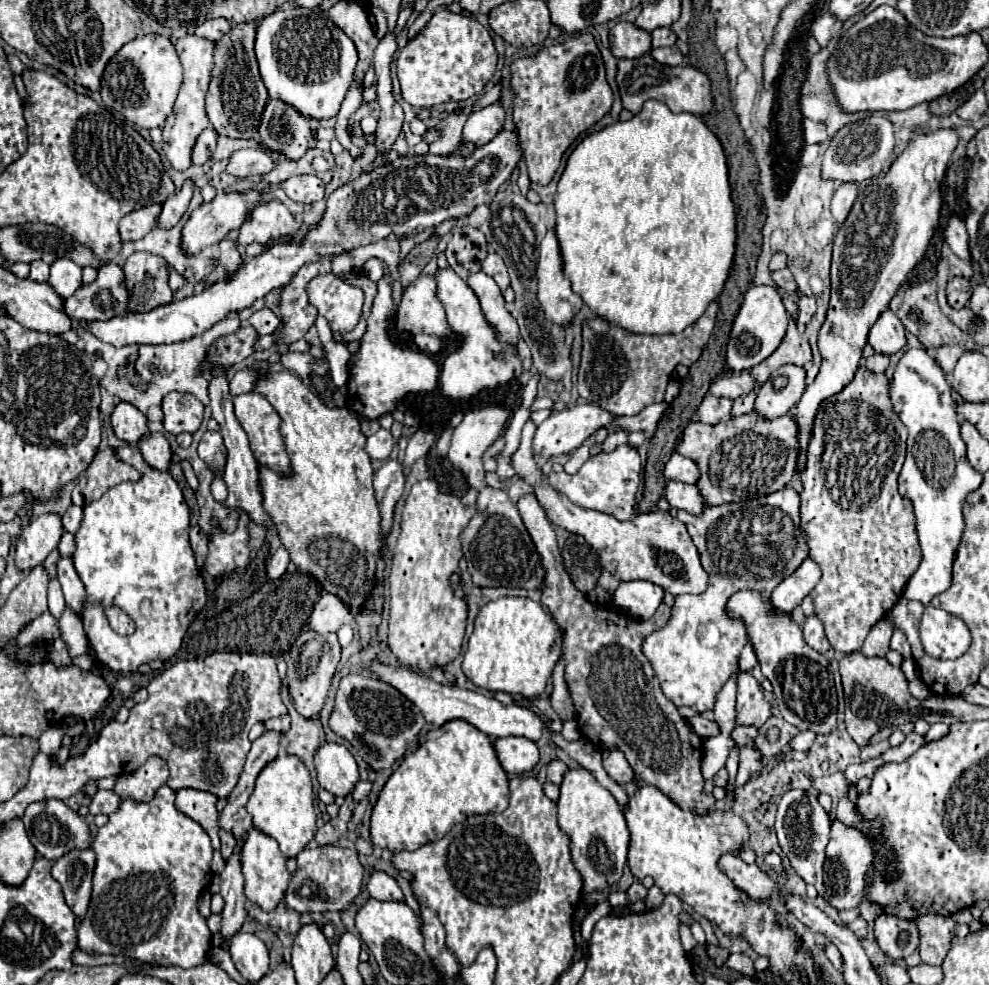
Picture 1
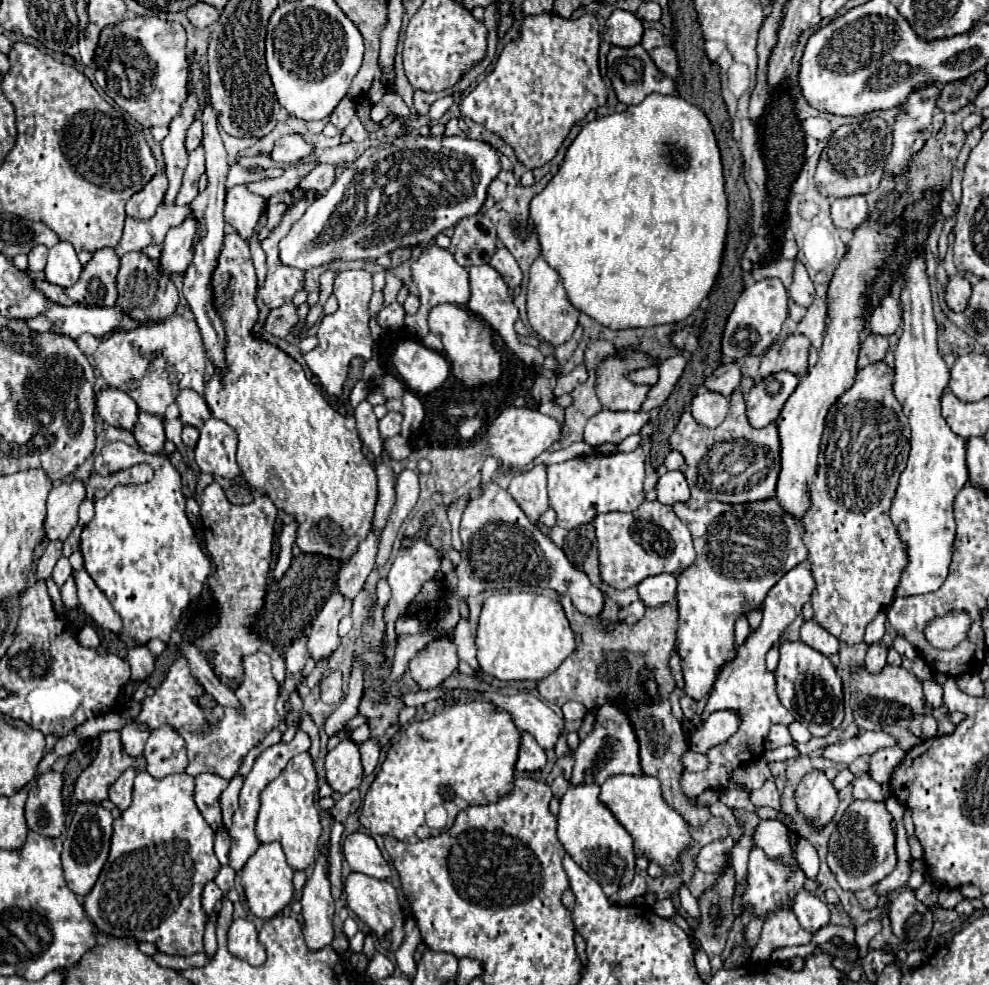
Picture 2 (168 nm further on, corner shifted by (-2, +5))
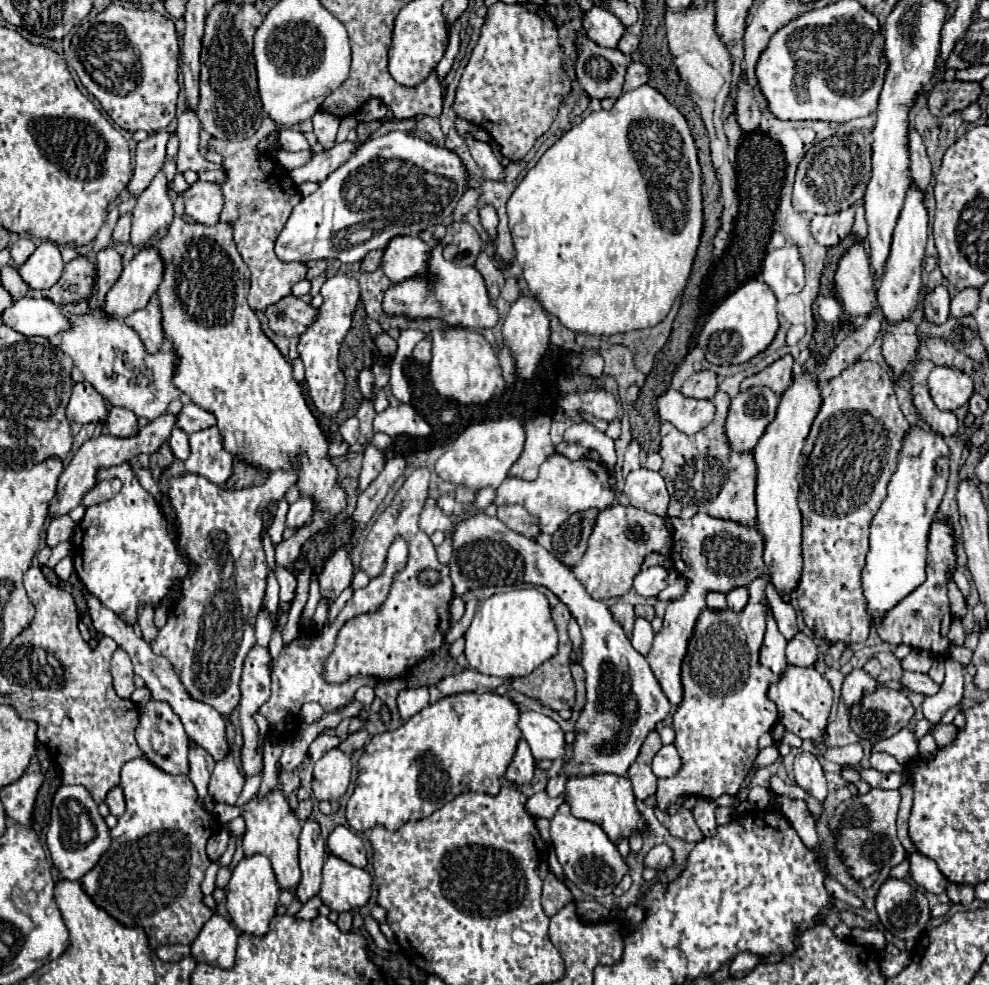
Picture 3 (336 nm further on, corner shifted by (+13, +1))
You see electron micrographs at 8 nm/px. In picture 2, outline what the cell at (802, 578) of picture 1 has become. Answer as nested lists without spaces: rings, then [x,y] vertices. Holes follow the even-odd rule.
[[[798,564],[794,566],[790,572],[786,572],[768,592],[766,600],[764,600],[764,618],[760,622],[760,626],[750,632],[750,636],[746,638],[744,644],[734,644],[734,658],[728,660],[722,670],[718,672],[718,678],[710,690],[710,698],[706,702],[704,712],[700,714],[700,722],[698,728],[708,720],[708,716],[714,710],[730,710],[738,716],[740,726],[738,732],[732,734],[726,742],[716,744],[712,748],[708,748],[706,756],[708,756],[708,768],[704,772],[684,772],[680,786],[682,792],[686,796],[698,796],[704,790],[712,788],[712,790],[728,790],[728,788],[740,788],[742,784],[732,780],[734,770],[738,770],[740,766],[748,764],[748,762],[756,762],[758,758],[762,758],[764,752],[764,740],[768,736],[768,730],[772,724],[790,724],[794,722],[794,716],[780,704],[778,696],[776,696],[776,678],[774,672],[770,672],[766,668],[766,652],[774,646],[774,642],[780,640],[780,636],[784,634],[786,626],[792,624],[792,620],[802,612],[802,606],[806,602],[810,602],[812,590],[814,590],[814,580],[812,580],[812,572],[808,572],[808,564]]]

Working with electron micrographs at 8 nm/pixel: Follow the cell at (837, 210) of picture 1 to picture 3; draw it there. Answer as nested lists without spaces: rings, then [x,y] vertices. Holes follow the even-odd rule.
[[[847,208],[835,214],[817,214],[811,220],[811,232],[813,238],[823,246],[835,246],[839,244],[853,228],[853,216],[855,208]]]

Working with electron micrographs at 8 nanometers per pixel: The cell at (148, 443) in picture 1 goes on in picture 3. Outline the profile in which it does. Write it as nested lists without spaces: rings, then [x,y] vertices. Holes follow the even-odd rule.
[[[111,408],[107,428],[117,438],[129,438],[129,436],[135,436],[139,432],[139,422],[137,422],[137,416],[131,410]]]

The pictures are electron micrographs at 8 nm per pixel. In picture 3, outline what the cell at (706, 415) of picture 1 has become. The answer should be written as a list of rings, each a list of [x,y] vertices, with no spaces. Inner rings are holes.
[[[667,390],[661,398],[657,398],[657,410],[661,420],[671,422],[685,434],[697,434],[715,416],[715,404],[711,400],[687,398],[677,390]]]

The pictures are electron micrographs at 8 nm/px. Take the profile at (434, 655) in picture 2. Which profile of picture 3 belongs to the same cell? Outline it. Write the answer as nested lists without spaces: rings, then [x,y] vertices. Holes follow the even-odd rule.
[[[425,686],[403,688],[397,696],[397,706],[399,706],[401,718],[407,720],[429,706],[429,690]]]

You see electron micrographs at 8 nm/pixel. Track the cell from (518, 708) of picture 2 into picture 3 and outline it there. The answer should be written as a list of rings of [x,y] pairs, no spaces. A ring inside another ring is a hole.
[[[521,710],[519,730],[527,744],[531,746],[535,760],[563,758],[565,754],[563,730],[553,718],[531,710]]]

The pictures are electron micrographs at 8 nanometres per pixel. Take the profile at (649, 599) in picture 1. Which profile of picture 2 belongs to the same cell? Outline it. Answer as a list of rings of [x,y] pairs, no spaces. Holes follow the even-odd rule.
[[[666,572],[648,576],[638,584],[638,592],[646,606],[660,606],[672,602],[676,598],[676,576]]]

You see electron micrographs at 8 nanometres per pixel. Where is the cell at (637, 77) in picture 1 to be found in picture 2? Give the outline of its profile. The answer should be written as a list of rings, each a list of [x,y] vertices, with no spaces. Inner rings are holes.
[[[638,44],[632,48],[620,48],[612,46],[608,52],[608,66],[606,66],[606,76],[612,82],[612,88],[616,92],[616,98],[624,104],[640,104],[648,94],[658,92],[658,94],[672,94],[676,90],[676,84],[672,78],[662,76],[662,72],[656,72],[656,66],[652,64],[652,58],[648,52]]]

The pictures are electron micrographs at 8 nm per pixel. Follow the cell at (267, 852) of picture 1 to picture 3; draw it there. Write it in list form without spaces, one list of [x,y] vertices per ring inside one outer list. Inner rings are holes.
[[[255,854],[255,856],[245,856],[231,874],[231,880],[225,888],[227,894],[227,912],[237,926],[237,930],[247,932],[247,934],[265,934],[269,920],[275,916],[275,908],[279,902],[279,884],[273,874],[273,868],[269,864],[267,856]]]

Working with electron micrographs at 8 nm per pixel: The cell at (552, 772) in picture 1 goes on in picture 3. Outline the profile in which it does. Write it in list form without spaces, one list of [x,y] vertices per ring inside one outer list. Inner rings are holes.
[[[541,790],[541,792],[533,794],[533,796],[527,800],[525,808],[527,808],[527,812],[529,812],[531,816],[539,816],[539,818],[551,820],[563,800],[565,800],[563,796],[561,796],[561,798],[551,798],[551,796],[547,796],[545,790]]]

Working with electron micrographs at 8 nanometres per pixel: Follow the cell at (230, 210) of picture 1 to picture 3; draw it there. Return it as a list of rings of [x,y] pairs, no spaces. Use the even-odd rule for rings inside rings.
[[[149,246],[145,252],[137,252],[133,260],[123,268],[117,284],[109,290],[103,310],[109,316],[125,318],[131,312],[147,306],[161,284],[163,272],[165,260],[161,260],[157,246]]]

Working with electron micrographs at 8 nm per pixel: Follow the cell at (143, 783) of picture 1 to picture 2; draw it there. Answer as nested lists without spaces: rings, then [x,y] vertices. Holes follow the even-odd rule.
[[[164,724],[150,732],[144,756],[148,760],[146,770],[156,778],[180,774],[188,766],[186,742],[170,724]]]

